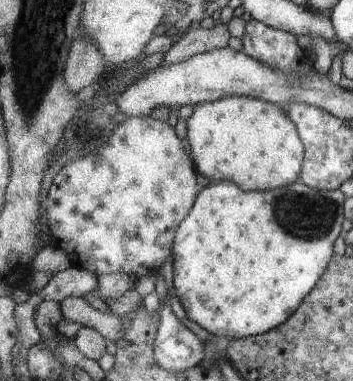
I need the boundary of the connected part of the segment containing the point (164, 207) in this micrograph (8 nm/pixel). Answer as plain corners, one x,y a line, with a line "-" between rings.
137,115
125,119
124,122
117,124
114,131
110,134
107,142
101,145
101,148
95,153
87,154
85,157
72,160
62,166
57,174
53,177
50,187
47,189
47,207
45,207
47,228
52,232
53,244
65,250
69,255
73,267
79,267
86,271
99,275
111,273
131,273
135,274
135,278
149,275
151,270
159,268
167,254
171,252
171,248
175,244
175,230
180,226
179,222
183,221
192,210
195,204
195,196
197,196
197,176
195,176
194,160
189,158
189,154
185,152
185,144
179,140
179,136
175,134
175,128
165,124
165,122
154,119
150,115

